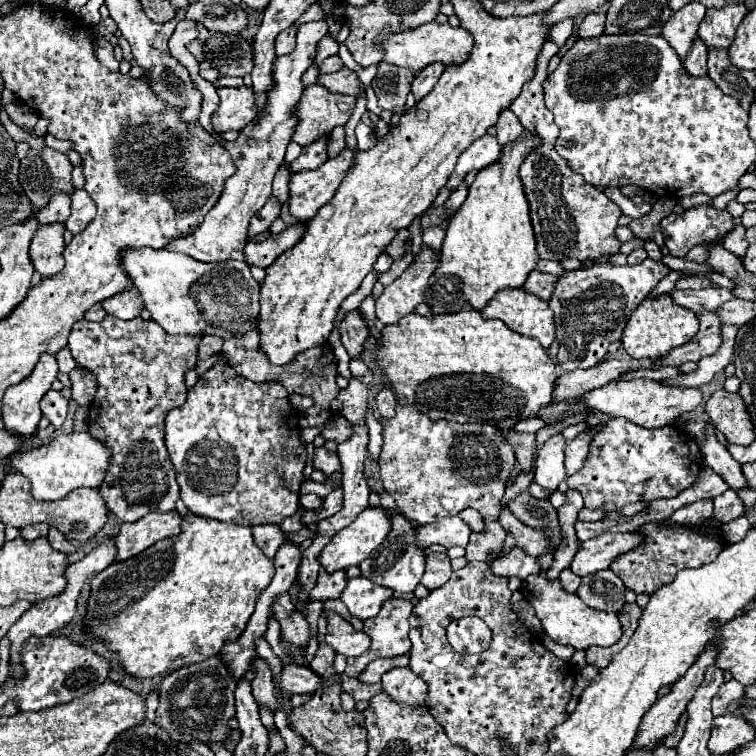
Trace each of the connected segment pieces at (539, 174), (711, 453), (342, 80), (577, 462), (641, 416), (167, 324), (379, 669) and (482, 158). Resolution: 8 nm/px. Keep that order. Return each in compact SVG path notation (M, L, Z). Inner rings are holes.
M547 41L537 59L535 77L523 85L521 95L511 105L511 111L517 115L525 131L531 131L541 139L541 145L525 157L519 169L519 179L523 181L523 189L529 201L531 225L537 235L537 255L541 259L553 259L553 261L563 261L567 257L587 261L587 259L597 259L605 253L619 251L621 241L615 235L615 227L619 225L617 221L621 217L621 209L597 187L585 183L583 177L577 175L567 165L567 161L555 151L559 127L553 125L555 123L553 115L545 109L543 85L541 85L543 79L547 77L549 59L555 53L557 45L553 41Z
M707 425L707 441L701 445L701 455L703 455L705 463L725 479L729 489L741 491L741 489L749 487L741 473L741 465L731 457L727 447L717 441L713 425Z
M343 67L337 73L331 75L319 75L319 85L329 89L331 93L341 93L341 95L359 95L365 93L365 85L359 81L357 73Z
M593 427L591 431L585 431L583 435L577 435L575 439L567 441L565 445L565 469L567 469L567 477L571 477L573 473L577 473L587 457L587 447L589 441L593 439L593 435L599 431L599 427Z
M653 379L611 381L605 387L587 391L583 395L583 405L587 409L601 411L601 413L605 413L609 417L627 417L629 421L633 421L633 423L637 423L641 427L649 427L649 429L673 425L673 421L677 417L697 409L701 405L701 401L703 401L703 393L699 389L671 387L671 385L665 385L661 381L653 381Z
M127 249L121 257L121 265L139 289L145 309L151 311L153 319L171 335L215 335L227 341L251 331L259 317L259 283L251 277L249 265L244 261L205 263L195 261L183 253L171 253L167 249Z
M401 655L395 659L375 659L363 669L363 673L357 677L363 683L379 683L381 675L395 669L395 667L407 667L409 665L409 655Z
M491 135L479 137L475 143L471 143L471 149L467 149L459 157L457 167L455 167L455 173L449 177L447 187L455 189L471 169L481 171L483 167L493 165L495 161L499 161L499 157L501 157L501 147L499 147L497 139L491 137Z

